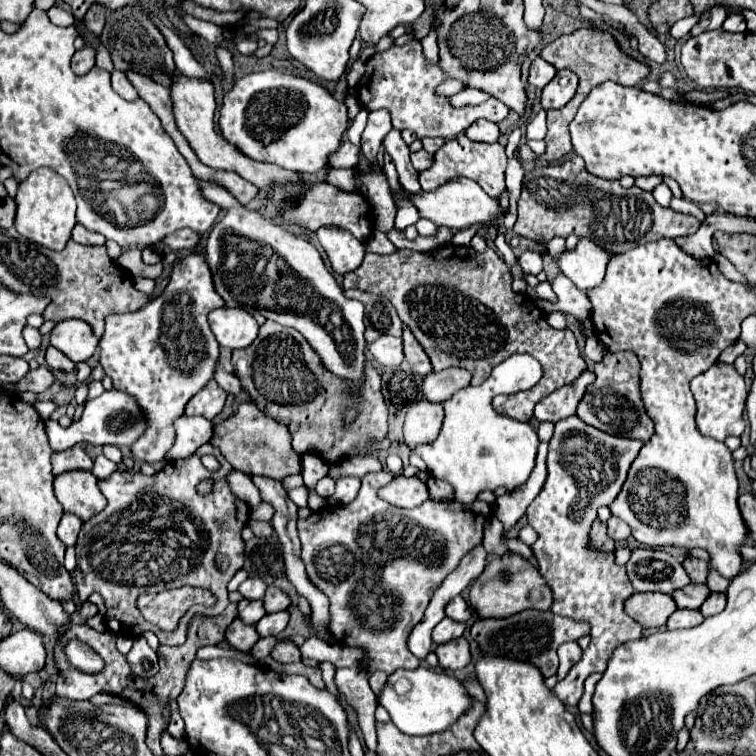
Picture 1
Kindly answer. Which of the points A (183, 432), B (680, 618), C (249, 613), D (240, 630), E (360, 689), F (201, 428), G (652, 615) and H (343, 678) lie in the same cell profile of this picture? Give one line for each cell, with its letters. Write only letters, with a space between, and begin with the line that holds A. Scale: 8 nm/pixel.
A F
B
C
D
E H
G

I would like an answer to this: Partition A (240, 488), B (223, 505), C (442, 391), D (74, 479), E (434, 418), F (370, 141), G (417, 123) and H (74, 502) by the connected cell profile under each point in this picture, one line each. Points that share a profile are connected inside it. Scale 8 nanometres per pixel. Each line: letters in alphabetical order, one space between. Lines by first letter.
A
B
C
D H
E
F
G

